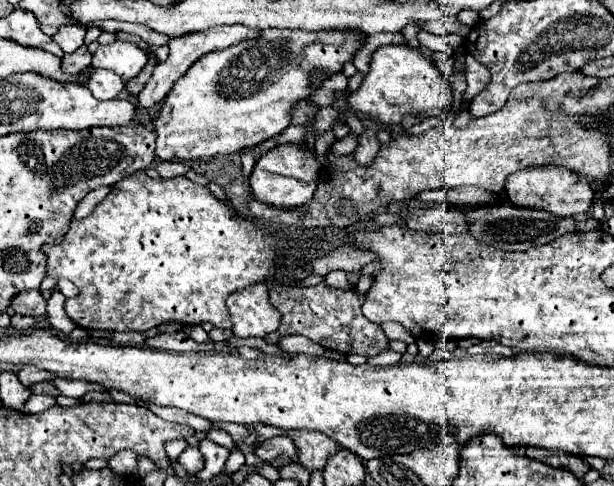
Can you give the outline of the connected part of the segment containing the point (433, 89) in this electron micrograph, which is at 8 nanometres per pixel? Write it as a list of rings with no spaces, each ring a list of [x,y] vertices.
[[[384,45],[374,51],[368,75],[364,77],[360,89],[350,93],[346,101],[356,113],[370,117],[384,127],[394,127],[400,125],[406,115],[430,119],[452,109],[454,93],[452,85],[442,77],[438,67],[418,49],[410,45]]]

